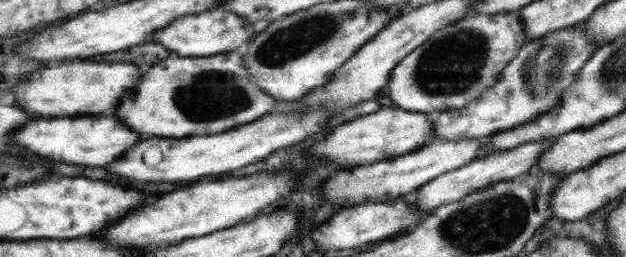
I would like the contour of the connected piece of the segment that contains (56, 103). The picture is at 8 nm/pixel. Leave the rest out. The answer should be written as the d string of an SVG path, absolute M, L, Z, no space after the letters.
M100 61L100 63L66 63L54 67L50 75L50 67L38 69L32 79L22 82L22 89L18 89L16 105L30 109L32 115L86 115L86 113L115 113L117 104L124 95L137 87L142 80L142 71L132 61Z

